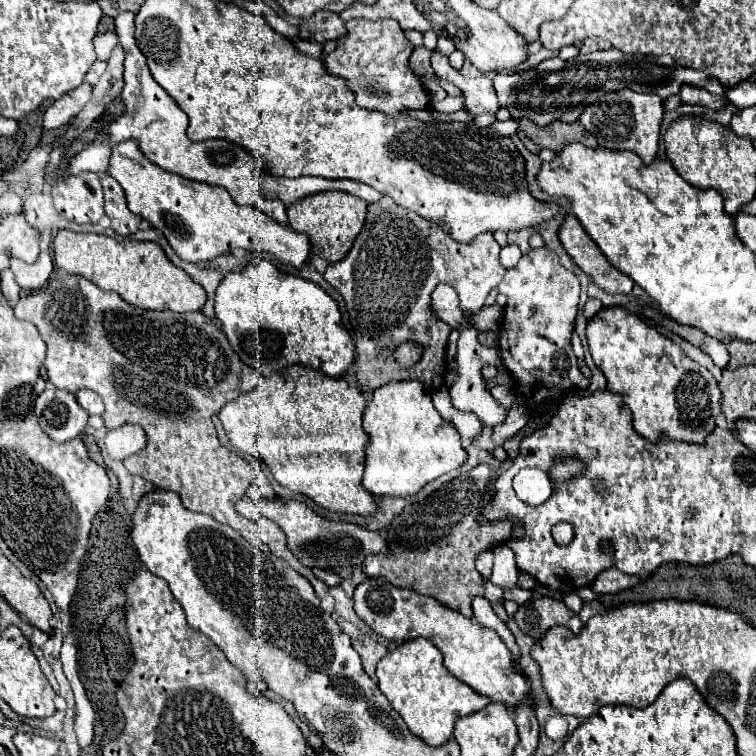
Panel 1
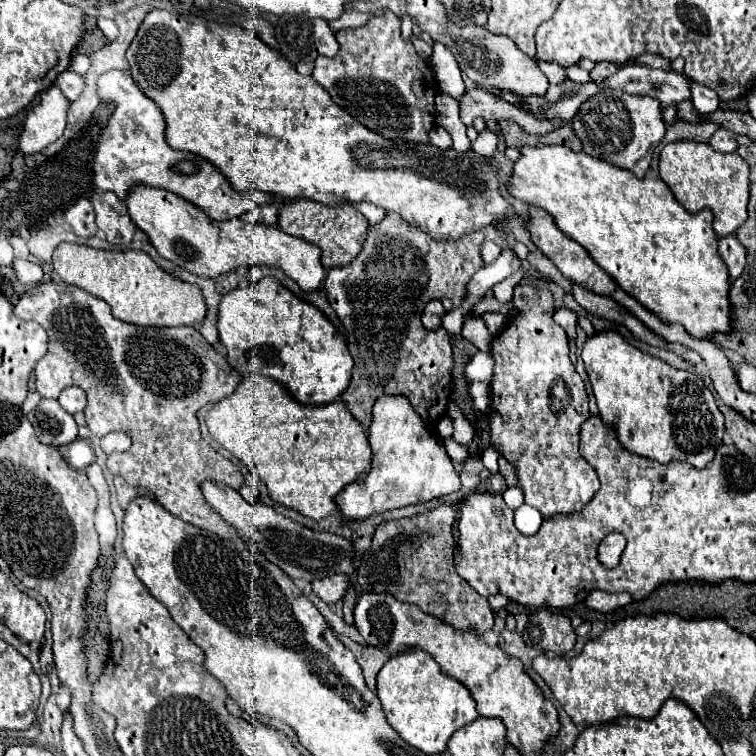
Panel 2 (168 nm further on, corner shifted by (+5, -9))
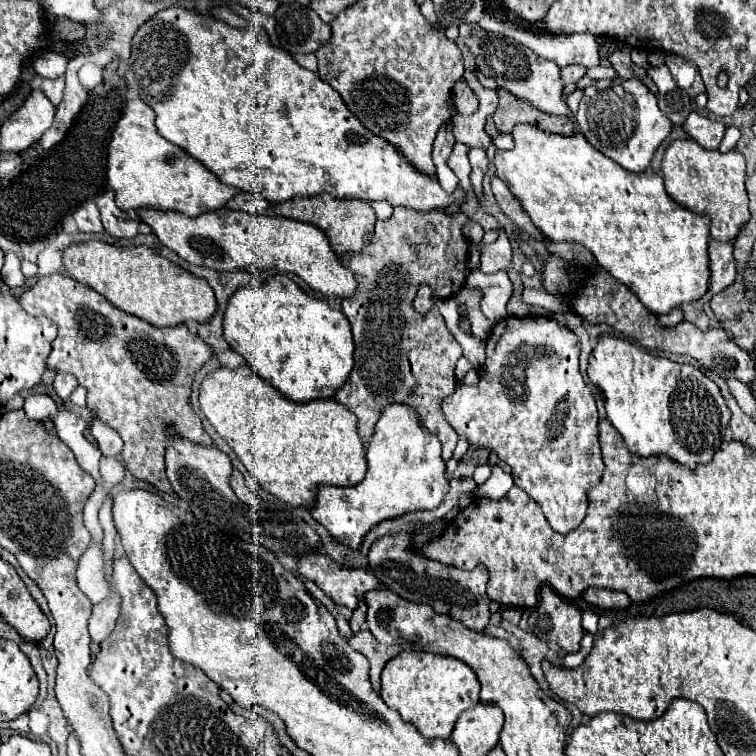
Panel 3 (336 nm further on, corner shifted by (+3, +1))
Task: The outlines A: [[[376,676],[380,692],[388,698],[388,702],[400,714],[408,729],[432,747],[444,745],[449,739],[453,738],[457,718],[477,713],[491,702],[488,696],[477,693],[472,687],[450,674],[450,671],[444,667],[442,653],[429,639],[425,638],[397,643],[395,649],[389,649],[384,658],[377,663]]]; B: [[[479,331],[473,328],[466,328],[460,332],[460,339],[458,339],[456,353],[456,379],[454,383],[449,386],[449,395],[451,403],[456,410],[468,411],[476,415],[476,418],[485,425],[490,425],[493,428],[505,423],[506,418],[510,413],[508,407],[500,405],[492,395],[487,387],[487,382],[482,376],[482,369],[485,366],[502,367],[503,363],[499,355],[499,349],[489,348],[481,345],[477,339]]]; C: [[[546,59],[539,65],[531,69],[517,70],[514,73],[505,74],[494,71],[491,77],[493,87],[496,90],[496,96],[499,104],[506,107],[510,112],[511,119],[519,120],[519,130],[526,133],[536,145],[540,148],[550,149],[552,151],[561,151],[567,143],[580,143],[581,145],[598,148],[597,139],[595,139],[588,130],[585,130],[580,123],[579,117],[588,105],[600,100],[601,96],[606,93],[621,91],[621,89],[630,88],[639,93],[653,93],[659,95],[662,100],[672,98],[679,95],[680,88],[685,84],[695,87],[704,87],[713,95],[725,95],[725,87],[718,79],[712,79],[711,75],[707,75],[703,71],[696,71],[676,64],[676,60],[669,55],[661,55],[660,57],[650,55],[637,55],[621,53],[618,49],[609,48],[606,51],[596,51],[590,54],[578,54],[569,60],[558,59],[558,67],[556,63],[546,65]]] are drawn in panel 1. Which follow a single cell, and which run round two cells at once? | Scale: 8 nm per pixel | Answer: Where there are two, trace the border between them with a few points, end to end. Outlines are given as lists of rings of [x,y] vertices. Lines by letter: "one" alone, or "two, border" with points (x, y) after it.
A: one
B: one
C: two, border (519, 120), (527, 117), (537, 126), (545, 126), (554, 121), (573, 122), (578, 120)

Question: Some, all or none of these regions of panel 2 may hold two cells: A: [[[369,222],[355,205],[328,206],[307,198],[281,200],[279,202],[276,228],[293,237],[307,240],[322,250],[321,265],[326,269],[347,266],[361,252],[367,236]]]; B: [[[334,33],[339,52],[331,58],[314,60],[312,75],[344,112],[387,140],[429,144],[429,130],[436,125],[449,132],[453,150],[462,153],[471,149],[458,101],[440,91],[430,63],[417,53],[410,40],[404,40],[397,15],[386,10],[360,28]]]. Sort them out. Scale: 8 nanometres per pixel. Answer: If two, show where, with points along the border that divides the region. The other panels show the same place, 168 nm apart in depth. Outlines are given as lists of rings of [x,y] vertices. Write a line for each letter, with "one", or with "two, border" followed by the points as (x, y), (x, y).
A: one
B: two, border (440, 91), (434, 98), (436, 124)

